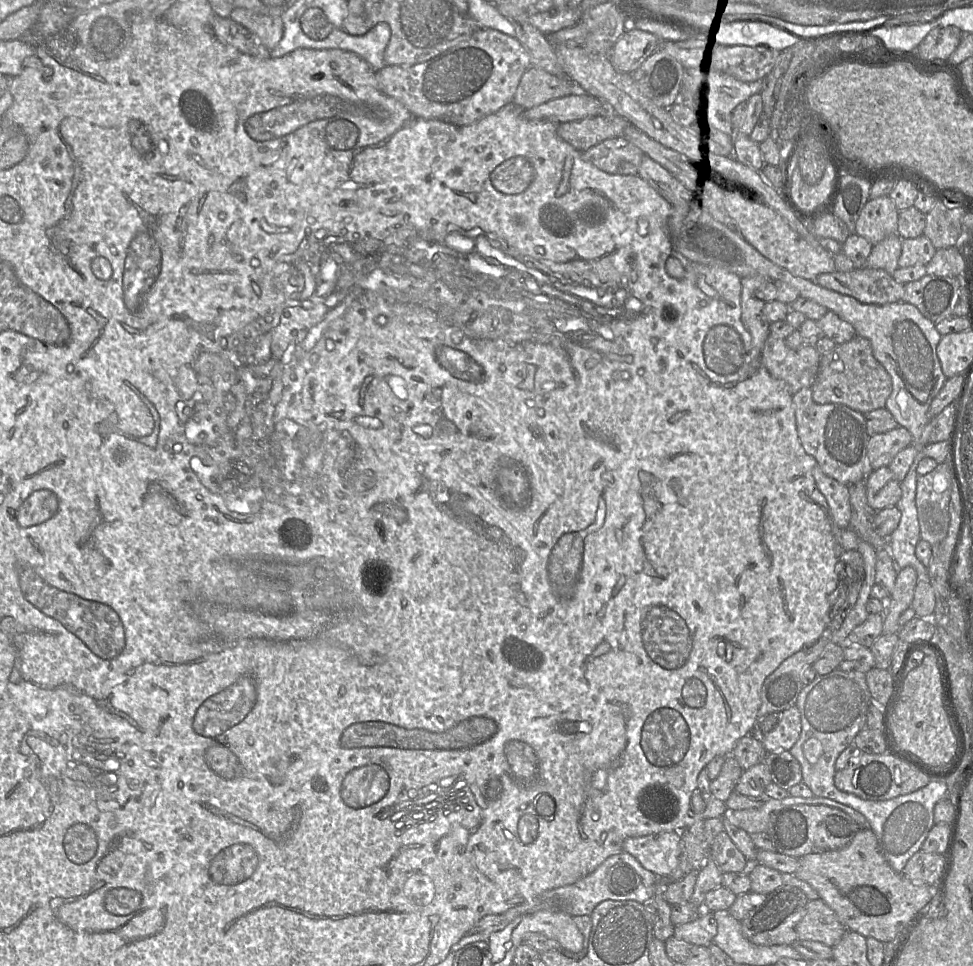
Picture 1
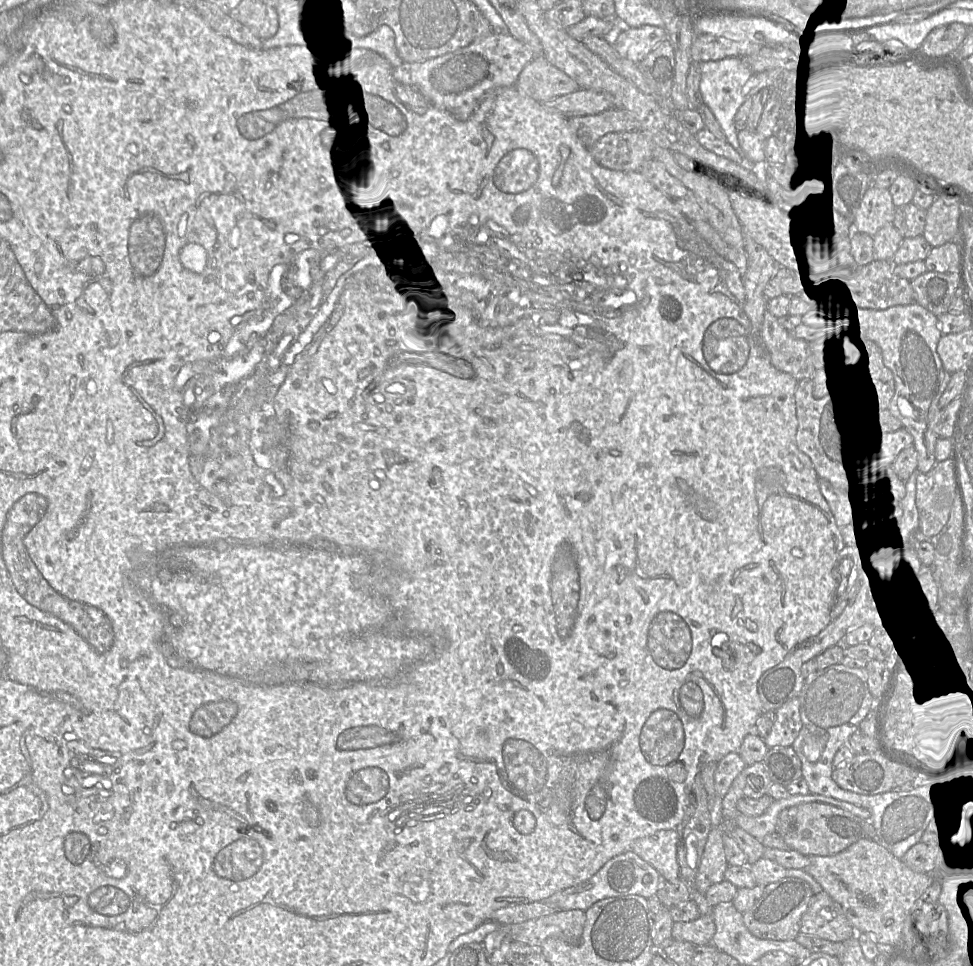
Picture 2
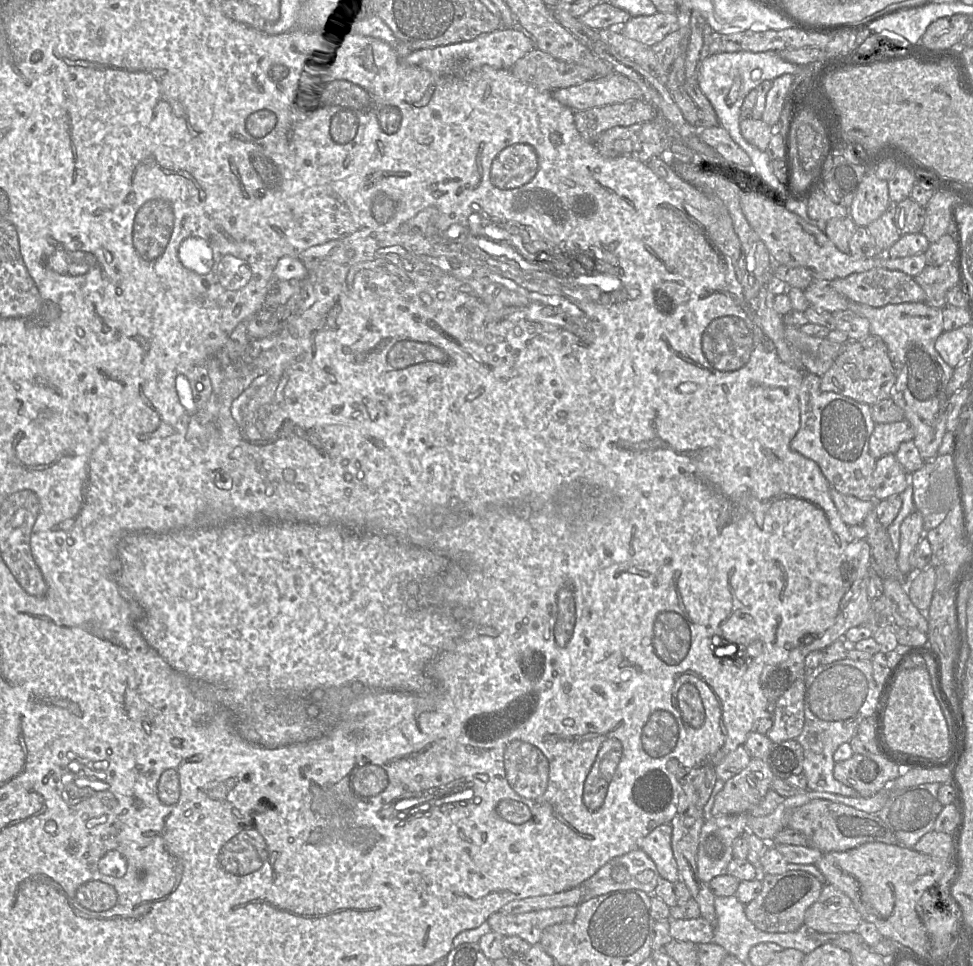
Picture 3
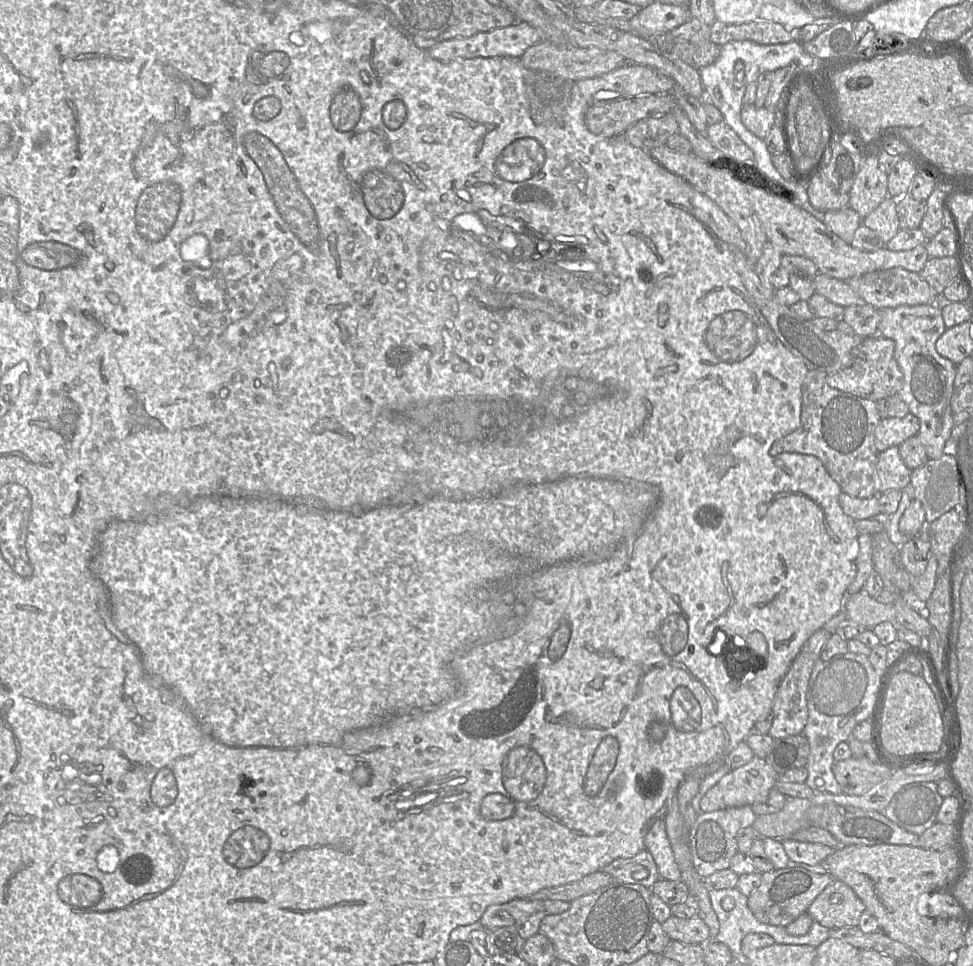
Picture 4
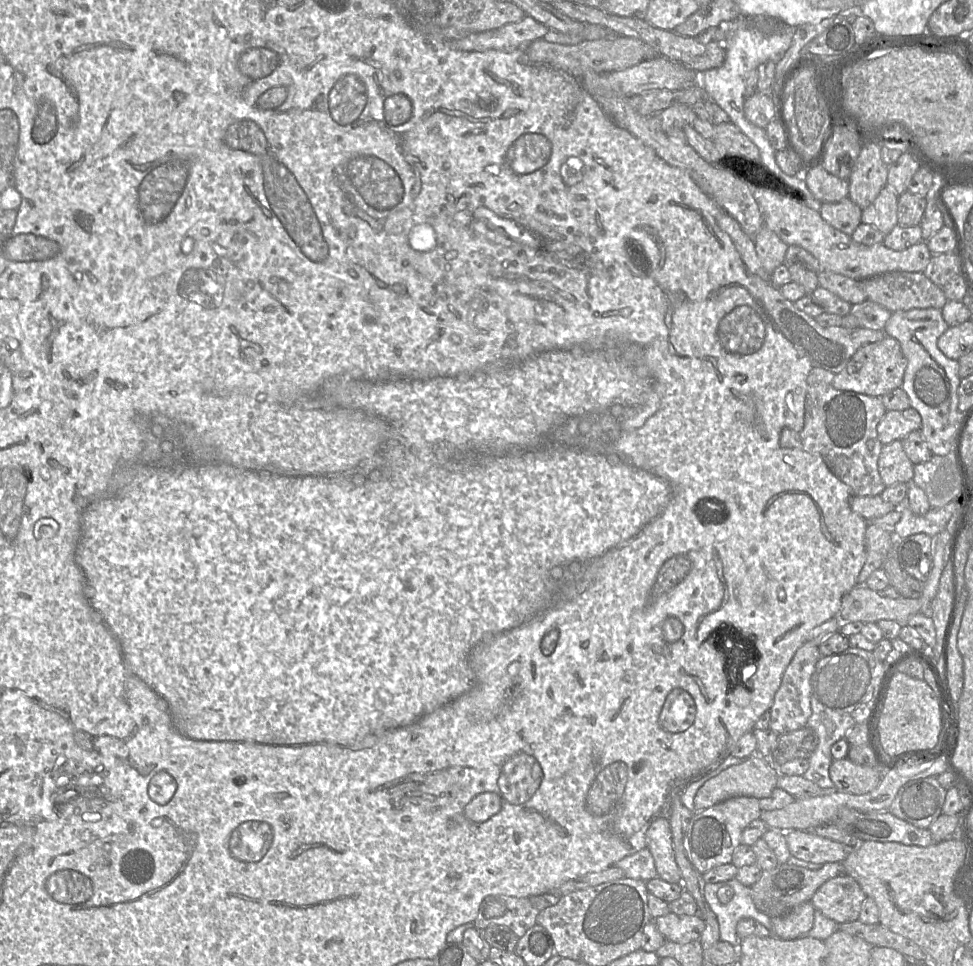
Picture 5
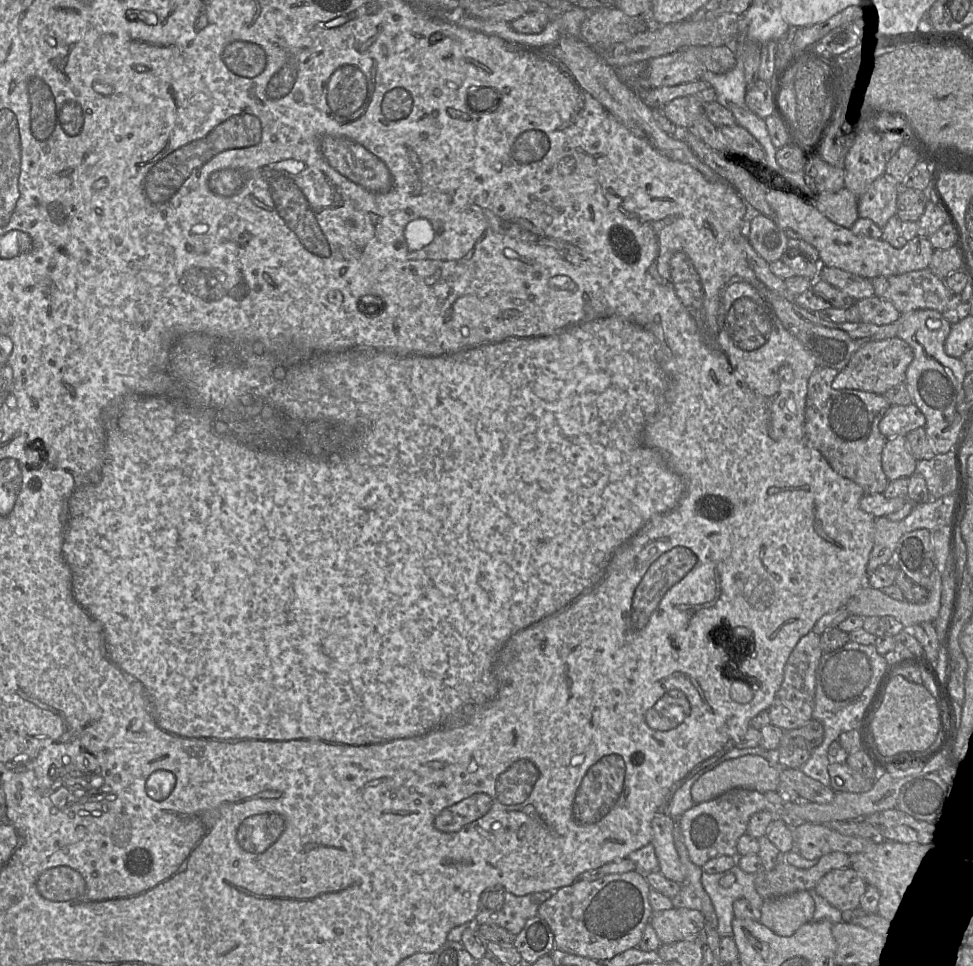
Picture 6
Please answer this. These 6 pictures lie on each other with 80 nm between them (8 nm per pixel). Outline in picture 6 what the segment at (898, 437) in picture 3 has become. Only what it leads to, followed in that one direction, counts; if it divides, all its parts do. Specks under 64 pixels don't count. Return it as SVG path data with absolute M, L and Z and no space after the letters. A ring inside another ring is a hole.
M914 403L906 406L891 405L880 420L879 429L886 438L892 438L906 435L916 428L924 427L925 423L925 416Z

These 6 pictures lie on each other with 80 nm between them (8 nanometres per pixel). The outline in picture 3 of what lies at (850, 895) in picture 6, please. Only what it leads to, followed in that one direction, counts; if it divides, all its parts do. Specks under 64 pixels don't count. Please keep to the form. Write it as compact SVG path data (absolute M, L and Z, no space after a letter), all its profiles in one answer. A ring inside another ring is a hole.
M825 883L818 899L806 910L804 925L819 933L853 932L861 920L852 900L834 885Z

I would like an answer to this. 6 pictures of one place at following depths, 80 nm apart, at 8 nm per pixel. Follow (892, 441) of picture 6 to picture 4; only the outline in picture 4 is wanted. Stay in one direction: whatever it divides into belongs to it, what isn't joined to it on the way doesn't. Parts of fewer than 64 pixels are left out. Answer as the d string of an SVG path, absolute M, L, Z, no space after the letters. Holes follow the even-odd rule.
M897 446L889 447L879 453L876 473L879 494L910 487L911 470L902 460Z

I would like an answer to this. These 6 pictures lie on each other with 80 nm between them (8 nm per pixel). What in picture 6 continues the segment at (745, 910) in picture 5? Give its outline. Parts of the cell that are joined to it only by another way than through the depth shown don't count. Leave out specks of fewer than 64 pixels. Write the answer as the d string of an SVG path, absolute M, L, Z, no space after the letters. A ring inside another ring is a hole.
M738 858L737 864L725 872L715 874L709 874L706 872L702 873L701 883L713 904L718 919L717 932L720 937L733 937L732 920L734 919L733 902L735 900L739 898L745 898L753 907L756 907L758 909L761 908L764 899L756 891L754 881L755 874L746 873L741 870L738 865Z

